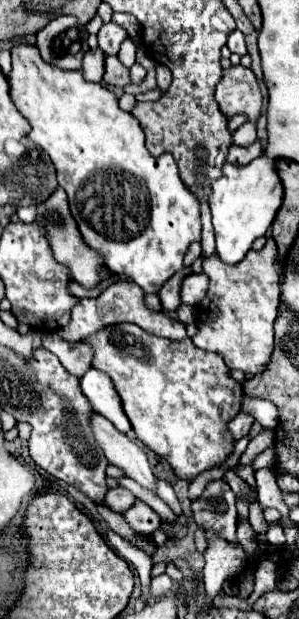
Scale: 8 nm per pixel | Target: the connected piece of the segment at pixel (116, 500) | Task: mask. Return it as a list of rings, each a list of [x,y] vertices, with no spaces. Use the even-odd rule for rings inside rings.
[[[118,486],[118,488],[114,488],[114,490],[110,490],[110,492],[106,494],[106,504],[108,504],[108,508],[112,508],[112,510],[118,512],[118,514],[124,514],[134,502],[136,502],[136,496],[134,496],[130,490],[122,488],[122,486]]]

